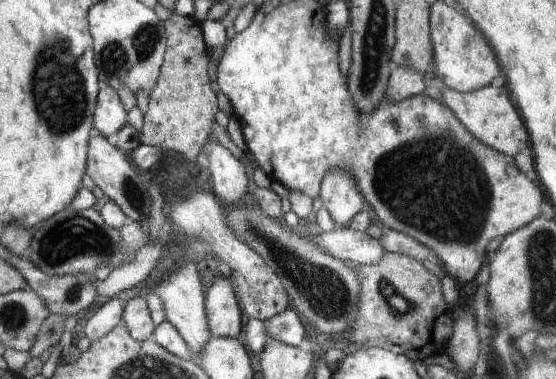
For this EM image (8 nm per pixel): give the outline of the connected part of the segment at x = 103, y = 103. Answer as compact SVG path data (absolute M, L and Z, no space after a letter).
M101 86L94 109L94 132L112 140L116 133L129 125L127 115L117 91Z

